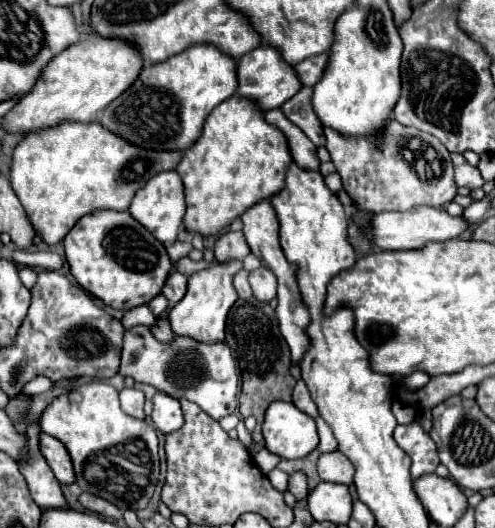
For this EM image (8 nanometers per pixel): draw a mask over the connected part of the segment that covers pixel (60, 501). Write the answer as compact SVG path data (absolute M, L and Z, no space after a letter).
M32 424L28 428L28 438L30 438L30 450L32 450L32 458L26 466L20 464L20 470L28 482L32 500L40 506L40 508L68 508L68 500L62 494L62 486L60 482L54 478L52 470L48 468L46 460L42 458L42 454L38 452L38 432L40 426Z

